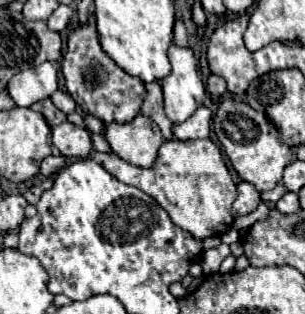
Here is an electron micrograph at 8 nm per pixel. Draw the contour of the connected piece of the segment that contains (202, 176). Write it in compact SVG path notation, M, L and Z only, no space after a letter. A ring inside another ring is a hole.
M211 139L165 141L159 149L157 161L149 169L135 167L117 157L115 153L95 151L93 159L119 181L133 185L153 197L169 213L175 225L179 225L183 231L191 233L199 241L213 235L223 235L233 223L231 205L237 197L237 189L219 147ZM203 159L207 159L207 163Z

